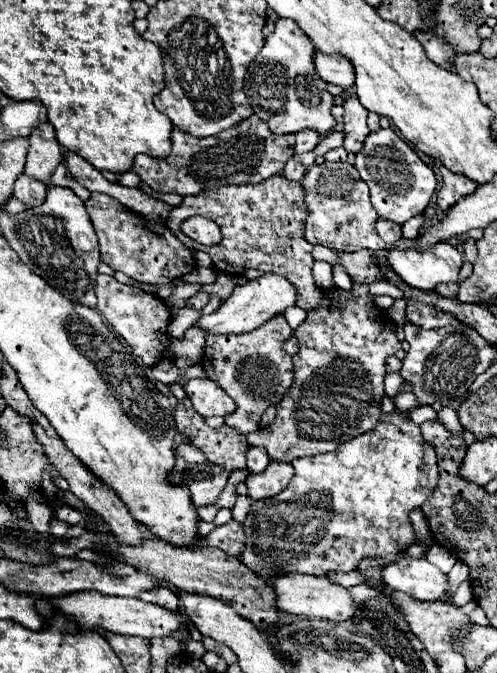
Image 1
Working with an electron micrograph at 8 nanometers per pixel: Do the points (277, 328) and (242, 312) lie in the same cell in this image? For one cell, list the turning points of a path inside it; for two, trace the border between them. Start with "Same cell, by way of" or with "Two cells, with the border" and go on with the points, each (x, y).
Two cells, with the border (206, 335), (231, 335), (252, 332), (268, 323), (270, 319), (273, 319), (273, 316), (283, 315)

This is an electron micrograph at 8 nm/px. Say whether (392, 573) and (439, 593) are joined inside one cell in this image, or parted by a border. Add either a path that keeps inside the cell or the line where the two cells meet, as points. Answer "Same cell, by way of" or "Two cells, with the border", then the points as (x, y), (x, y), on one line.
Same cell, by way of (415, 582)

